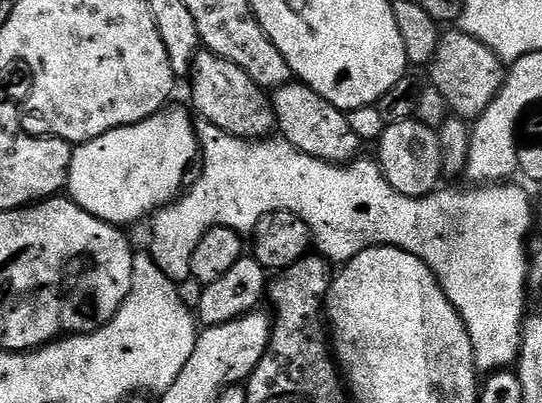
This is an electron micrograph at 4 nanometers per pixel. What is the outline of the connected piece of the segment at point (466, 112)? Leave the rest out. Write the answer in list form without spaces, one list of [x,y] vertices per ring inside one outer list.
[[[453,28],[450,32],[442,33],[437,51],[432,62],[427,67],[431,77],[431,85],[439,92],[443,92],[443,100],[447,100],[450,111],[456,117],[475,120],[495,100],[499,88],[505,83],[507,73],[506,63],[500,56],[491,52],[479,40],[460,28]]]

